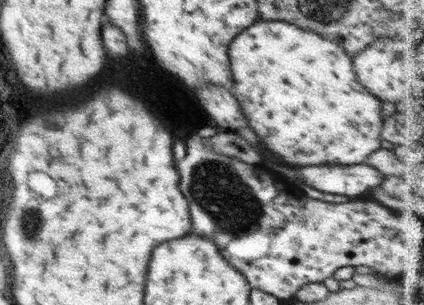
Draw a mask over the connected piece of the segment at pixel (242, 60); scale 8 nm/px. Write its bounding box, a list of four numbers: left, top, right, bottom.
[229,20,387,166]

